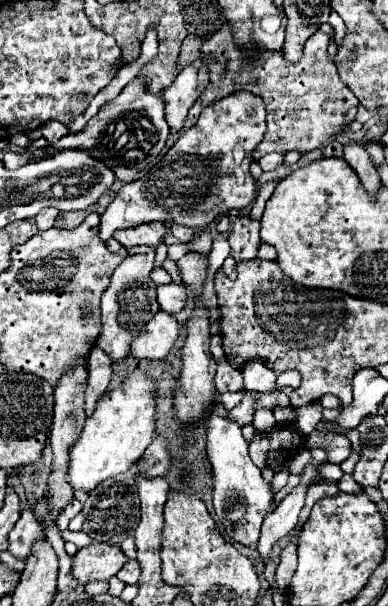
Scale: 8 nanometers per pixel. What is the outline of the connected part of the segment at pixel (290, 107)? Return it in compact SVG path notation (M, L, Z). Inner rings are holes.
M222 25L220 31L202 45L202 59L208 61L210 83L204 89L202 97L192 105L186 127L192 127L198 121L200 111L214 101L236 91L250 91L264 101L268 123L264 139L254 149L256 161L266 153L306 153L326 145L330 137L338 135L354 121L358 109L356 97L348 87L344 87L334 61L326 53L328 43L330 35L318 31L306 41L304 55L298 63L288 63L280 51L260 51L256 55L256 61L248 61L248 57L244 57L244 53L236 49L238 45L232 39L230 27Z

